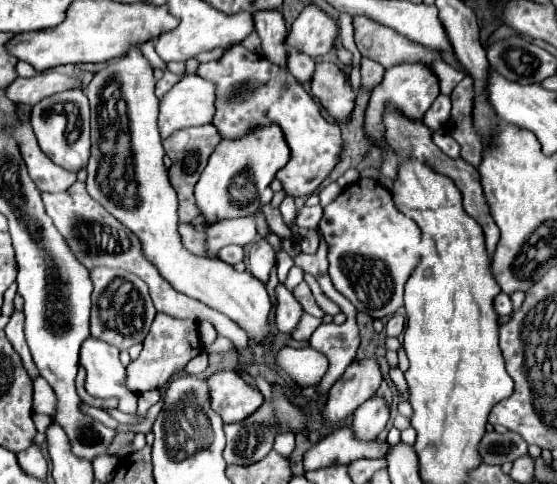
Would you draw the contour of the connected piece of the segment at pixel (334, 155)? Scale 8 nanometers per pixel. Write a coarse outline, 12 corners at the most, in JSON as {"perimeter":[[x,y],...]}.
{"perimeter":[[252,51],[196,73],[218,87],[222,139],[270,121],[292,159],[276,179],[314,193],[340,161],[340,127],[290,73]]}

